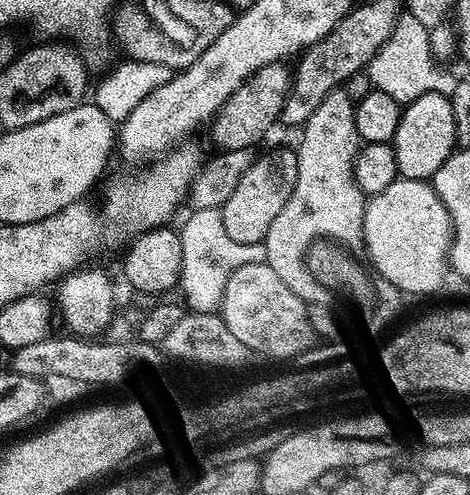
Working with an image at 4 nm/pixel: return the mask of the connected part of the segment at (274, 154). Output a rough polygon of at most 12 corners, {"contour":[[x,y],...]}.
{"contour":[[293,148],[258,153],[222,204],[236,243],[266,240],[296,187]]}

